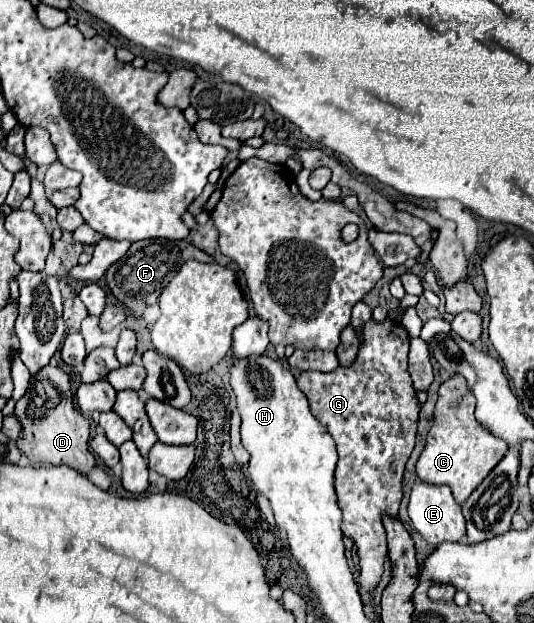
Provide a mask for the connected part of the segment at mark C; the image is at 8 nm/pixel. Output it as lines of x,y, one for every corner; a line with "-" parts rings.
451,377
439,387
433,425
427,433
425,449
417,461
417,479
429,485
449,485
455,501
461,505
485,475
503,459
507,445
487,433
475,421
475,397
467,389
463,377

